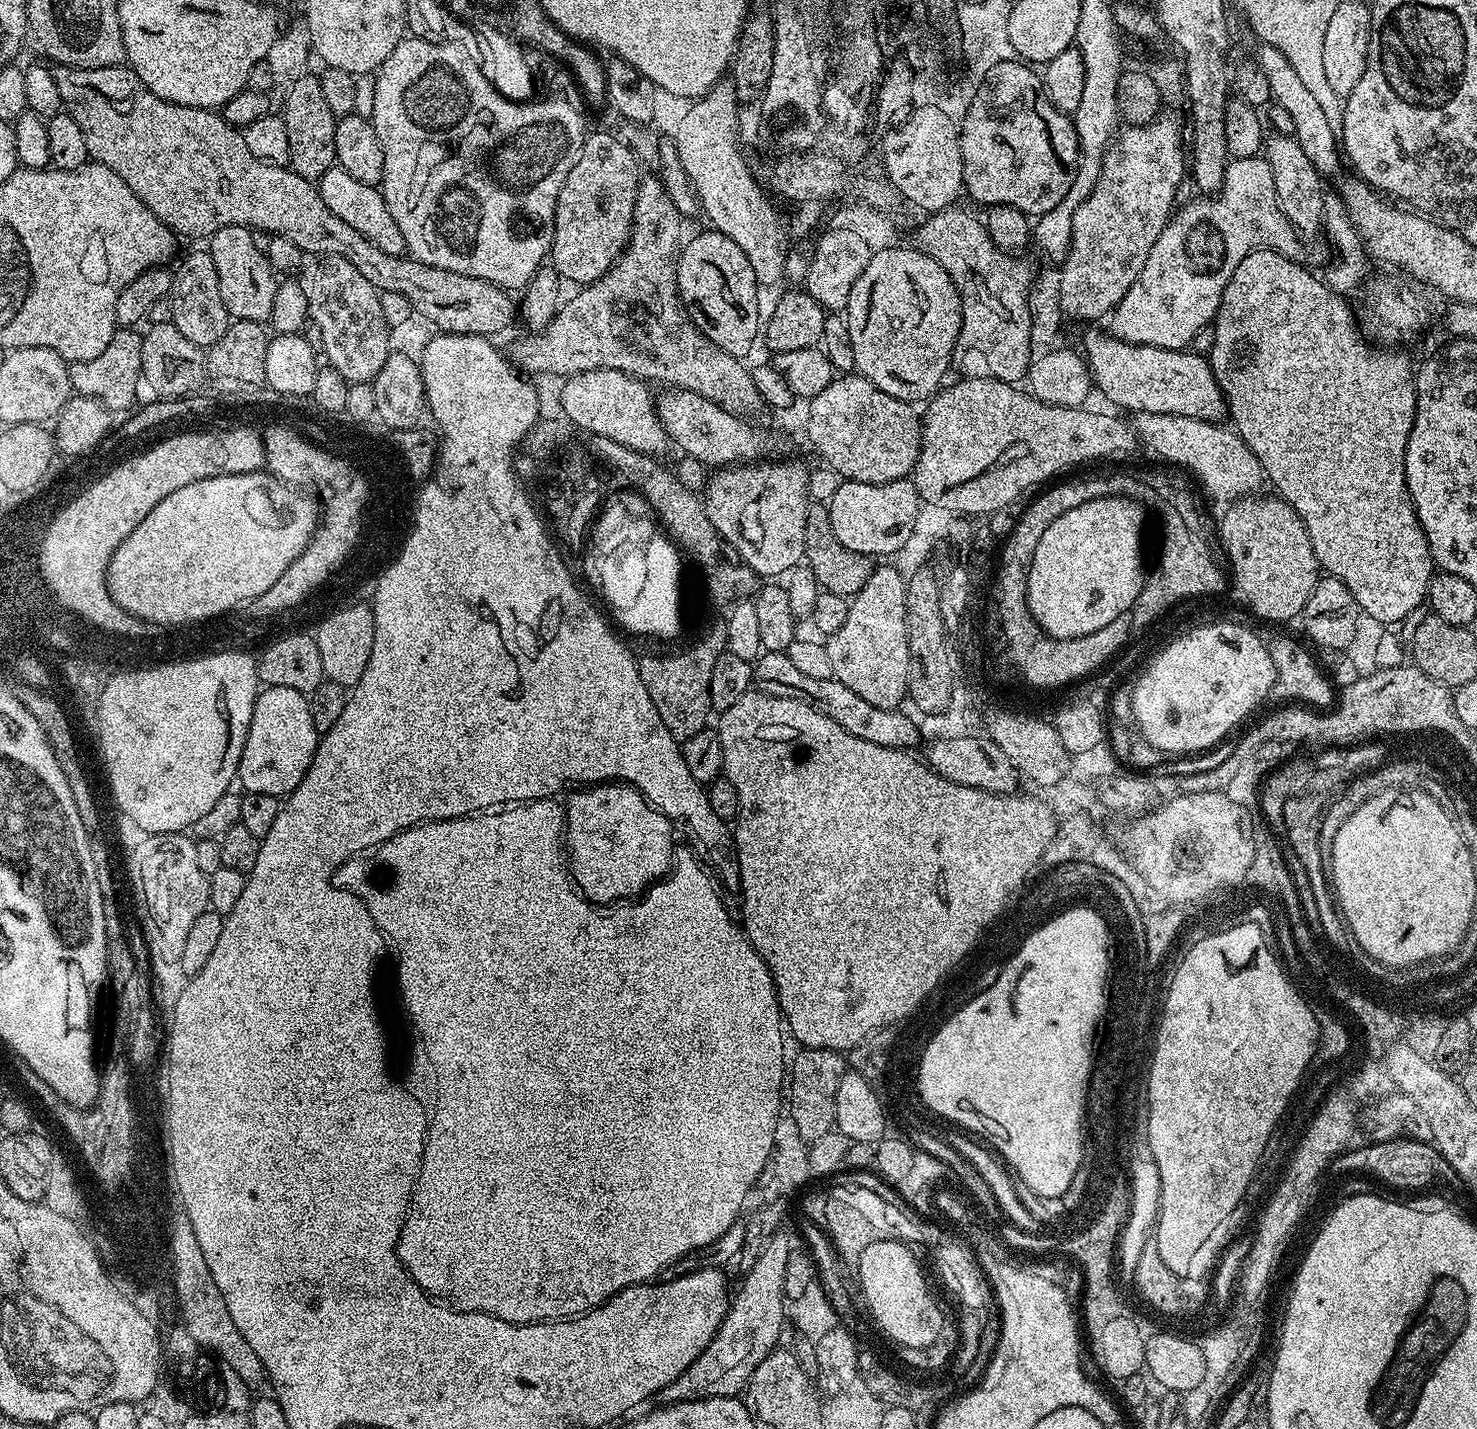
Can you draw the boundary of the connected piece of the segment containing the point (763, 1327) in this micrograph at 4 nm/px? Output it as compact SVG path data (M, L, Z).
M778 1242L776 1244L770 1245L766 1253L760 1255L756 1262L753 1264L750 1271L747 1272L743 1282L742 1288L734 1292L734 1295L730 1300L730 1307L726 1315L724 1315L724 1321L720 1323L720 1329L714 1334L714 1338L710 1342L710 1346L706 1346L706 1350L702 1350L702 1354L698 1358L694 1358L694 1362L690 1362L690 1366L686 1366L686 1370L682 1370L682 1374L678 1374L678 1378L674 1378L674 1382L670 1382L670 1386L666 1386L658 1393L658 1400L661 1405L665 1404L677 1404L679 1400L705 1400L711 1396L735 1396L739 1397L741 1393L745 1391L748 1387L749 1378L753 1376L754 1370L757 1369L758 1363L762 1362L762 1359L769 1356L772 1351L775 1351L779 1345L779 1338L782 1332L783 1324L786 1324L786 1313L784 1310L784 1269L786 1267L788 1255L786 1253L786 1247Z

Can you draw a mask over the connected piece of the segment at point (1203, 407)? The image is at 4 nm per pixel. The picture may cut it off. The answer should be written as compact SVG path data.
M1088 332L1084 336L1083 355L1092 373L1093 385L1112 404L1125 408L1130 414L1149 412L1150 414L1178 414L1199 420L1220 422L1225 419L1224 395L1212 373L1212 365L1193 350L1166 350L1158 346L1142 346L1119 340L1117 336L1104 332Z

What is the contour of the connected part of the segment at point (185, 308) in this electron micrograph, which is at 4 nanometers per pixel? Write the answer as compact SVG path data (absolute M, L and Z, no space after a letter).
M206 250L190 253L174 268L170 299L172 324L198 347L210 346L226 334L230 317L222 302L222 289L218 287L218 269L214 267L214 258Z

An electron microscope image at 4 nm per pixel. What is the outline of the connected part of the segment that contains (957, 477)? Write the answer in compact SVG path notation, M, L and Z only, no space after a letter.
M964 376L957 384L950 384L937 391L927 401L928 409L923 409L920 453L910 479L925 505L942 506L951 514L959 509L979 512L997 508L1025 485L1034 484L1039 489L1064 474L1059 472L1067 468L1076 468L1091 460L1124 460L1138 448L1135 429L1116 416L1087 412L1084 406L1067 408L1047 404L1023 387L989 376Z

